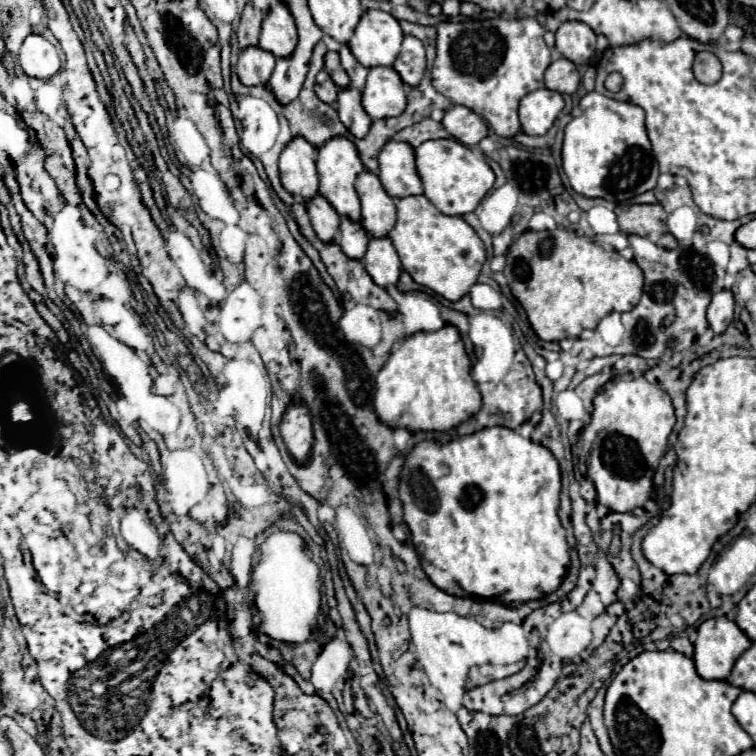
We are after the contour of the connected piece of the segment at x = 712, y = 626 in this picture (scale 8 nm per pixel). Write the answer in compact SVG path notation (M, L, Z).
M725 617L703 621L693 653L697 675L707 681L727 681L735 661L747 647L751 647L751 641L737 623Z

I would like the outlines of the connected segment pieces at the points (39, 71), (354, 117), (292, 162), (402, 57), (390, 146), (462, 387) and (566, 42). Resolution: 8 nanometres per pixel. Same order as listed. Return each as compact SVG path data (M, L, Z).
M29 35L23 41L17 59L19 59L25 75L37 77L37 79L49 79L61 67L57 49L41 35Z
M347 89L347 91L339 91L339 119L341 123L357 137L363 139L369 133L371 127L371 117L363 111L361 103L359 103L359 91Z
M301 137L293 139L281 153L279 159L281 185L291 195L299 195L305 201L317 197L317 169L315 169L315 149Z
M407 35L403 39L401 51L399 51L393 67L401 75L405 85L417 87L421 83L421 79L423 79L423 73L425 73L425 49L423 49L423 43L417 37Z
M387 141L379 153L379 181L391 197L421 195L423 183L415 171L415 149L407 143Z
M445 325L433 333L415 333L413 337L405 339L399 349L395 349L383 369L375 379L375 413L379 421L387 427L403 427L407 431L449 431L459 423L467 421L481 409L481 393L471 379L471 361L465 353L463 341L459 331L451 325Z
M567 21L555 33L555 47L575 65L589 63L595 55L595 33L585 23Z

